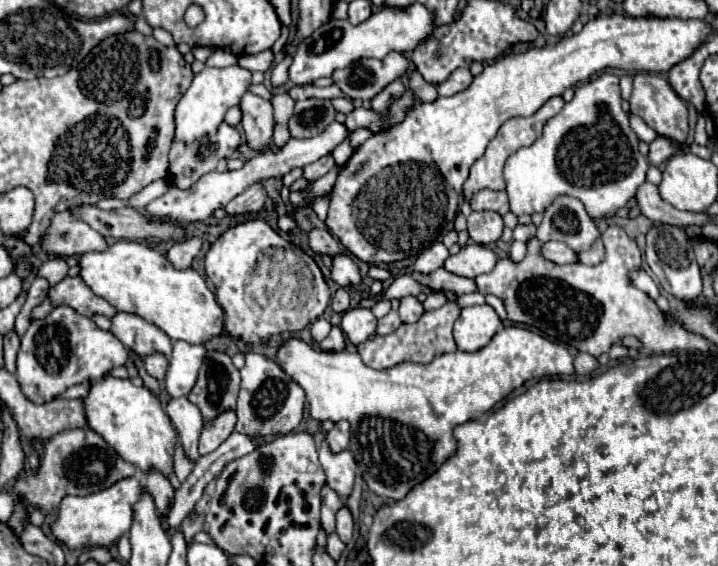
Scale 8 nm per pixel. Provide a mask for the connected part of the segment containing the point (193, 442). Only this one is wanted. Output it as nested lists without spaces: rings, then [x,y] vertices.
[[[176,398],[168,402],[166,414],[170,416],[178,432],[186,458],[196,462],[200,458],[198,454],[198,436],[200,436],[200,424],[202,424],[200,410],[192,402],[188,402],[188,398]]]

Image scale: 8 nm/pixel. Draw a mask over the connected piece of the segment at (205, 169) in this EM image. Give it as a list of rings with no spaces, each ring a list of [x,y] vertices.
[[[222,122],[218,126],[218,132],[212,136],[212,134],[206,134],[204,138],[194,140],[194,142],[182,142],[182,140],[174,140],[172,142],[172,148],[170,148],[170,168],[168,168],[168,176],[170,176],[170,182],[172,186],[176,188],[192,188],[204,174],[216,170],[216,164],[220,158],[230,158],[236,148],[240,146],[240,134],[236,128],[228,126],[226,122]]]

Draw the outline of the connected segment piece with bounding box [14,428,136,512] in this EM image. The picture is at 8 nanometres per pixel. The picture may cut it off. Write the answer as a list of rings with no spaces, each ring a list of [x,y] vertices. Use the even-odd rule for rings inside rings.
[[[72,428],[54,434],[44,442],[44,456],[38,468],[24,468],[14,482],[14,494],[20,502],[28,506],[38,506],[40,510],[56,510],[64,496],[88,496],[110,488],[114,482],[134,476],[136,466],[122,460],[104,438],[90,428]]]

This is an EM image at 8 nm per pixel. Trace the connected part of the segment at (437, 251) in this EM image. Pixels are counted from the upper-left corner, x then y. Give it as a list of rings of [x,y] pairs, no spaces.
[[[434,242],[430,248],[426,248],[420,256],[418,256],[418,260],[414,262],[414,270],[416,272],[434,272],[434,270],[438,270],[442,264],[444,264],[444,260],[450,256],[450,252],[448,252],[448,248],[442,244],[442,242]]]

